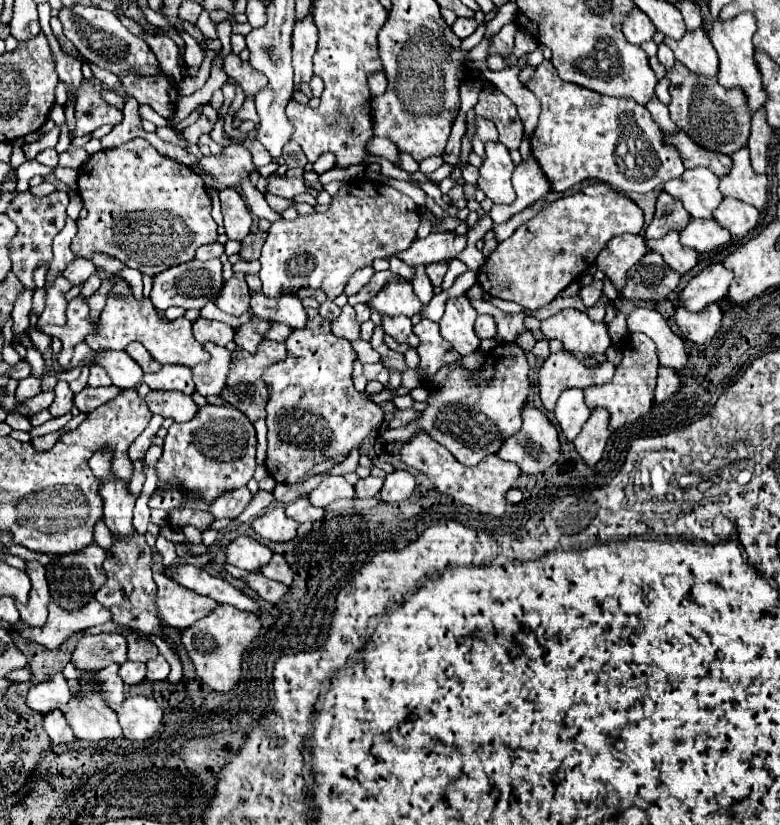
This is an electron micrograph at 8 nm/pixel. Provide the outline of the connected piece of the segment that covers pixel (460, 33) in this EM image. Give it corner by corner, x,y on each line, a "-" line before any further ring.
458,18
458,20
450,26
450,30
454,32
454,36
458,36
460,40
468,38
476,28
478,28
478,24
476,24
474,18

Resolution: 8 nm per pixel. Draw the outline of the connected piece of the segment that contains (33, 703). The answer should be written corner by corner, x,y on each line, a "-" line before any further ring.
62,674
52,676
48,682
34,684
26,694
26,706
36,712
50,712
60,704
66,704
72,698
70,684

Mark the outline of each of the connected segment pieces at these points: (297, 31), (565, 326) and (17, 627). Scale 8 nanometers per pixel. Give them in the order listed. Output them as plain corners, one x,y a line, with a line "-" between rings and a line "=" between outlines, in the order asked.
312,8
304,20
294,22
292,32
292,66
294,66
294,82
296,90
300,90
300,82
310,82
312,78
312,56
316,52
318,28
312,18
=
566,308
548,320
542,320
542,334
550,338
558,338
564,344
564,350
574,354
604,354
612,344
606,332
604,322
592,322
584,312
=
54,600
48,604
48,620
44,626
28,626
24,620
20,620
14,626
8,626
6,630
10,634
16,634
18,638
24,638
28,642
40,644
48,650
58,648
62,642
66,642
72,634
82,632
90,626
98,626
104,622
110,622
108,610
102,608
96,600
90,600
84,608
78,608
74,612
68,612
60,608

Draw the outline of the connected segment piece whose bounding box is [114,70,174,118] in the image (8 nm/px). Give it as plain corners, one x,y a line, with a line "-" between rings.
160,70
156,76
144,76
144,74
134,74
126,72
118,76
120,88
114,92
120,94
124,100
136,98
138,104
148,104
152,106
160,116
172,118
174,110
170,108
170,78

